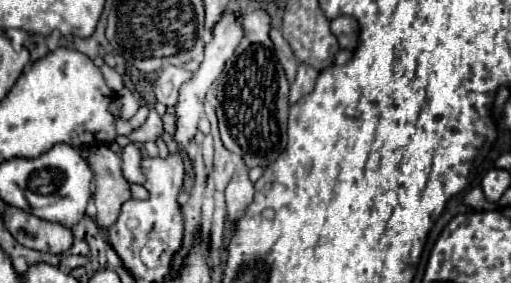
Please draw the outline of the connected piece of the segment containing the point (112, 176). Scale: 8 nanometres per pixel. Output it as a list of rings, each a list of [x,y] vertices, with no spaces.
[[[106,145],[92,147],[86,159],[94,171],[94,203],[98,209],[96,221],[100,227],[110,227],[120,213],[124,201],[128,201],[128,181],[122,177],[120,155],[112,153]]]

